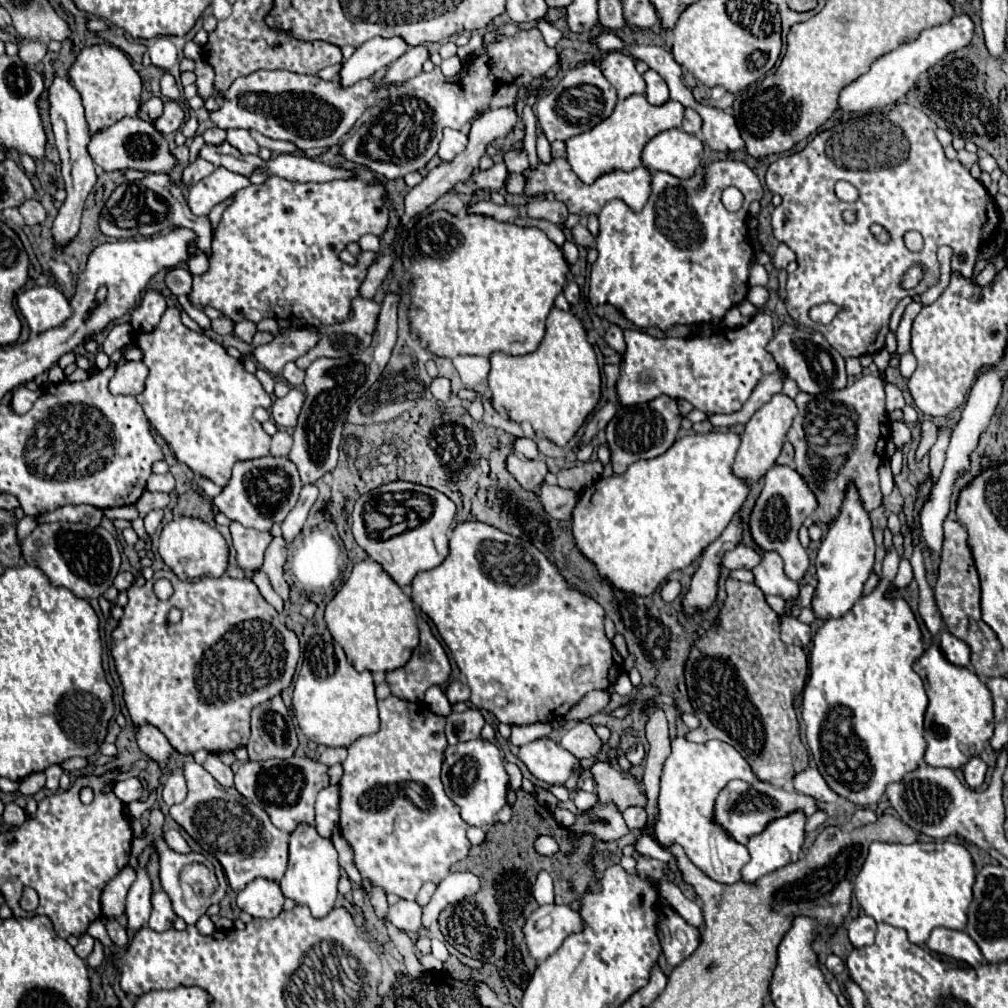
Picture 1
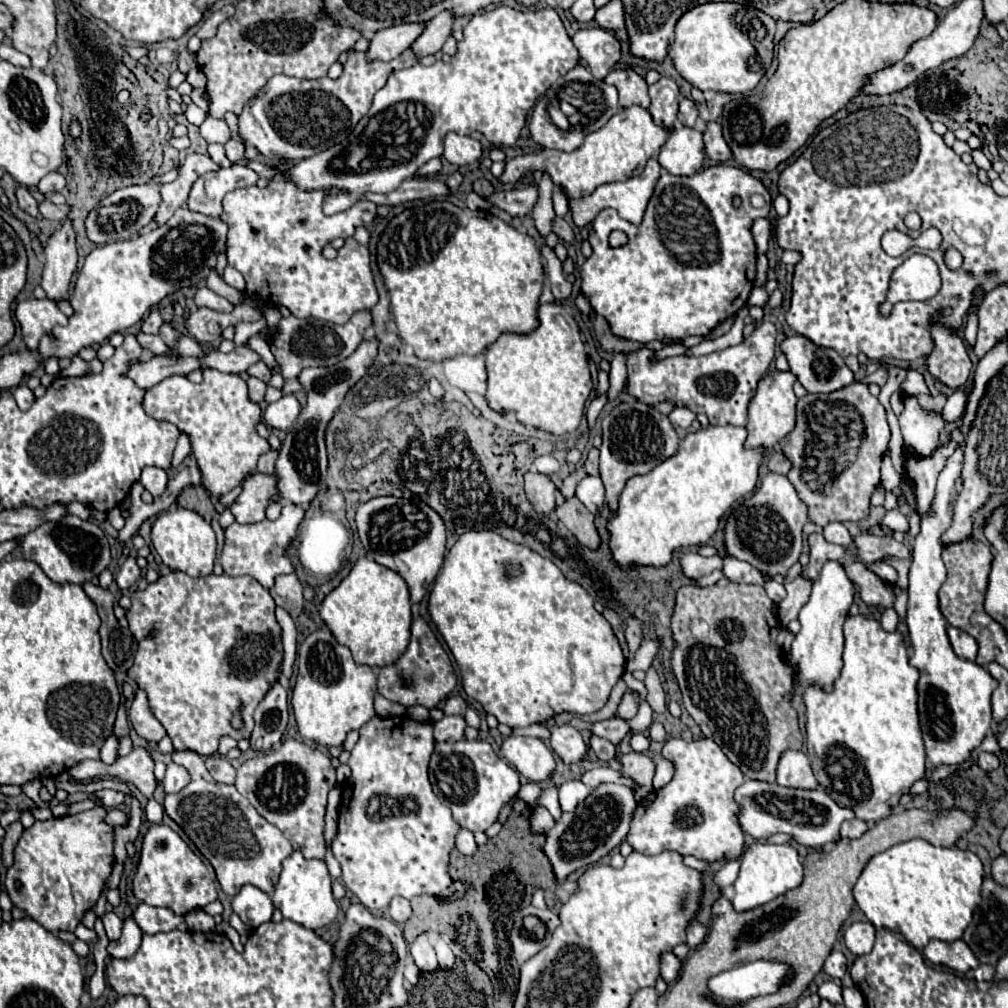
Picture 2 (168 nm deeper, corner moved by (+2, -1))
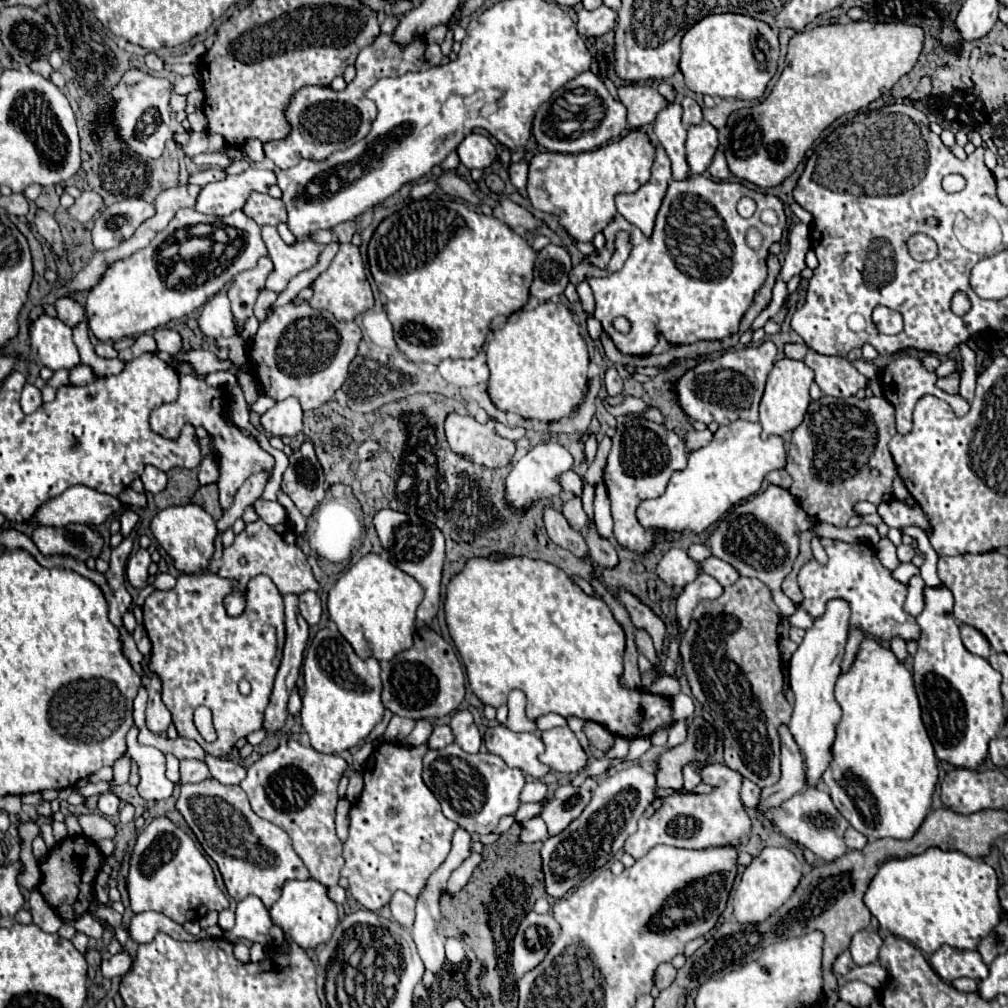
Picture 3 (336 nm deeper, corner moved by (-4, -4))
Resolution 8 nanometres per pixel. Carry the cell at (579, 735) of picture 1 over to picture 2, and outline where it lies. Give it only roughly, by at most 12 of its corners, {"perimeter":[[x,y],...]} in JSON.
{"perimeter":[[568,724],[550,730],[550,748],[564,764],[580,762],[584,738]]}

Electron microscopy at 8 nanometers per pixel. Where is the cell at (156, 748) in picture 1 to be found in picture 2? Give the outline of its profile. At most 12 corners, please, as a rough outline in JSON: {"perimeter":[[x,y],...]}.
{"perimeter":[[138,690],[128,710],[132,728],[148,742],[166,736]]}

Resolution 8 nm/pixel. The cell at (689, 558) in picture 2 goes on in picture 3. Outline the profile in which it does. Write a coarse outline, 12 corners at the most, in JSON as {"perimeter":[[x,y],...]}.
{"perimeter":[[670,549],[658,577],[676,591],[702,573],[684,549]]}

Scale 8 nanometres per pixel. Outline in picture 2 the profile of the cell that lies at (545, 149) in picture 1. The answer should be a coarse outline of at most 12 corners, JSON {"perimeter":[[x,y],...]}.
{"perimeter":[[544,174],[538,184],[538,202],[532,210],[542,238],[552,232],[554,184]]}

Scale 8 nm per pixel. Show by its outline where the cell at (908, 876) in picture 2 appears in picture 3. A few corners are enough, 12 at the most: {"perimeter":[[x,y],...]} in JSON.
{"perimeter":[[930,847],[886,861],[864,903],[922,953],[976,949],[996,871]]}

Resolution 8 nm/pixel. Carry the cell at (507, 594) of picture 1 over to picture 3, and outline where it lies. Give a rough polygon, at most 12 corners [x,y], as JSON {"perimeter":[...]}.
{"perimeter":[[470,557],[446,623],[472,693],[622,737],[672,723],[620,685],[626,637],[560,567]]}

